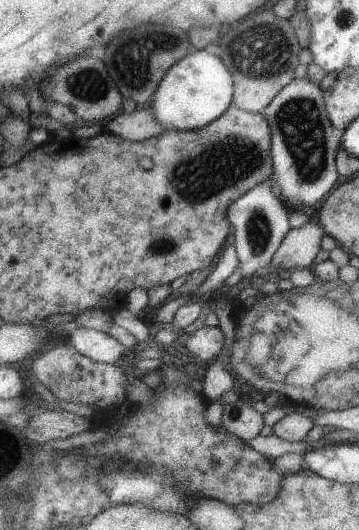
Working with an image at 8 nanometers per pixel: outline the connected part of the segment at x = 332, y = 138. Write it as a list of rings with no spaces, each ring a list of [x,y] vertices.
[[[310,78],[296,79],[290,83],[269,105],[264,114],[269,118],[274,136],[273,155],[276,165],[275,179],[282,188],[282,197],[291,209],[302,209],[325,201],[339,183],[341,174],[338,168],[338,153],[343,147],[342,132],[339,132],[331,119],[325,92]]]

